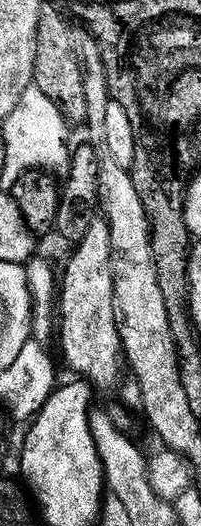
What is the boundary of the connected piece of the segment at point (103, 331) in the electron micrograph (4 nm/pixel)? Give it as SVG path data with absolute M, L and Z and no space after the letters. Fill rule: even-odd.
M102 216L92 218L85 236L74 243L71 255L67 258L67 268L61 274L61 283L57 294L57 340L63 349L63 358L67 366L80 379L86 379L96 391L107 390L119 378L121 366L121 347L119 333L113 312L113 272L111 271L111 253L109 252L109 228Z

